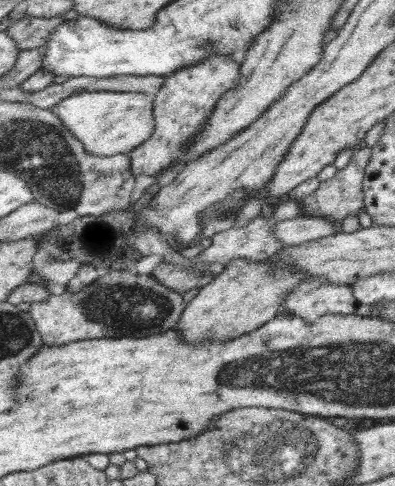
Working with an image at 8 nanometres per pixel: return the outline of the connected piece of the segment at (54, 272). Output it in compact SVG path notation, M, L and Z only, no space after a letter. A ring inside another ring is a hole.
M39 247L32 259L32 273L38 274L43 284L62 284L66 287L68 281L76 275L80 262L75 259L50 263L43 247Z

